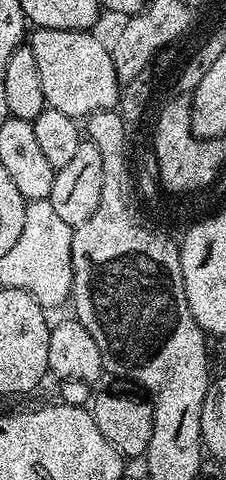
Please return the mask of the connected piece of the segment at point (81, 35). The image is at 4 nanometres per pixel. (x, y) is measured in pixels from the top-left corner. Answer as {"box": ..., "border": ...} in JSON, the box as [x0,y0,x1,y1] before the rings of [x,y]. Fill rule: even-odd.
{"box":[27,28,119,120],"border":[[[37,28],[28,35],[27,45],[35,52],[39,77],[43,83],[43,96],[48,109],[63,112],[78,120],[100,110],[111,110],[119,102],[119,81],[110,47],[87,30],[56,30]]]}

